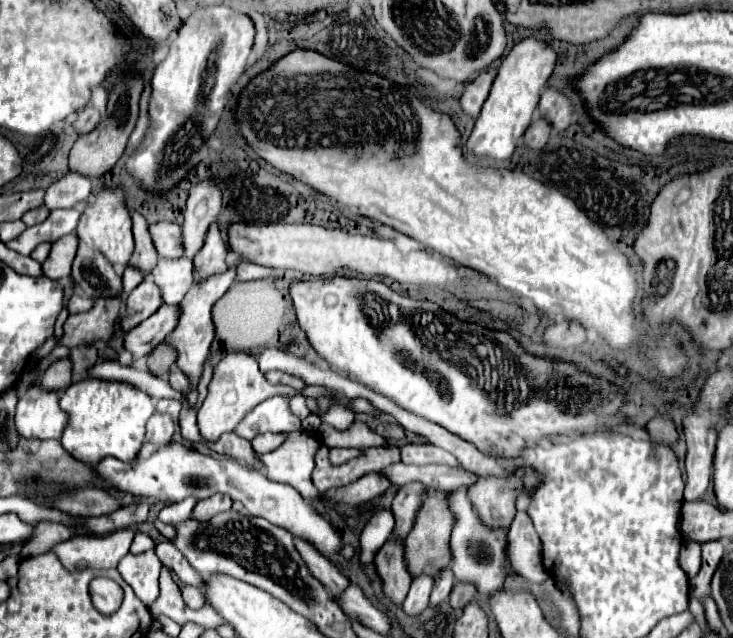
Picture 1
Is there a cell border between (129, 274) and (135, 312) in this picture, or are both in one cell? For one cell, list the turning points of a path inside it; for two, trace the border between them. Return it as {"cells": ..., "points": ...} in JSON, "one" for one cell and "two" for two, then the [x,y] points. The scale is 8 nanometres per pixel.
{"cells":"two","points":[[124,301],[130,295],[130,292],[134,288],[136,288],[136,286],[138,286],[138,284],[140,284],[142,280],[145,280],[145,277]]}

